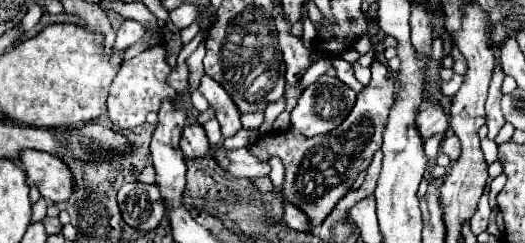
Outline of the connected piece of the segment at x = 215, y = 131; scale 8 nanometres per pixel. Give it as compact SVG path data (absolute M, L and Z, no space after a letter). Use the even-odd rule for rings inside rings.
M209 119L203 127L205 127L205 133L209 137L209 143L211 145L217 145L221 141L221 127L219 127L217 119Z

